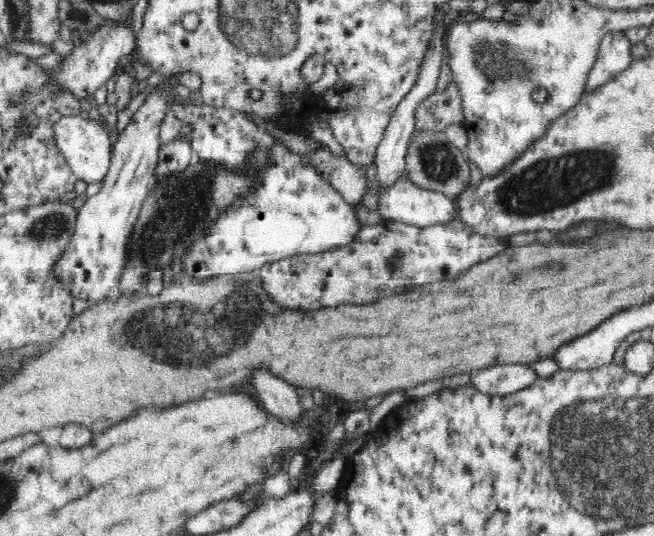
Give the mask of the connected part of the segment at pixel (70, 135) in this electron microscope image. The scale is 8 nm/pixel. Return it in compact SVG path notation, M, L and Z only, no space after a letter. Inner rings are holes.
M85 112L60 116L52 124L53 137L57 147L70 165L73 174L89 183L100 182L108 172L111 161L110 134L106 132L102 122L93 120Z

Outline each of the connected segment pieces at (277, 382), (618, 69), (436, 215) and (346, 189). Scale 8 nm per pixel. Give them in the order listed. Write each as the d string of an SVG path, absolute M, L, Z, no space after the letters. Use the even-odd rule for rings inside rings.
M262 366L262 370L252 372L250 382L269 412L272 410L284 420L297 419L303 415L300 414L300 402L294 386L290 386L284 378L272 374L270 368Z
M623 31L606 33L600 41L596 62L588 73L583 94L592 94L594 90L612 80L630 66L632 59L631 43Z
M401 178L390 188L378 192L378 212L383 219L411 224L420 228L435 224L450 224L459 219L460 203L448 195L428 190L414 184L409 178Z
M323 143L318 144L318 148L314 148L312 152L302 154L301 158L325 183L337 190L348 204L360 204L366 196L369 182L367 177L372 174L374 164L368 168L362 167L346 155L334 154L330 146Z

